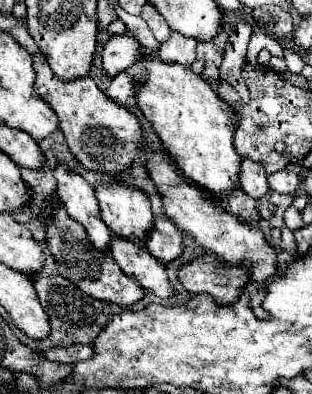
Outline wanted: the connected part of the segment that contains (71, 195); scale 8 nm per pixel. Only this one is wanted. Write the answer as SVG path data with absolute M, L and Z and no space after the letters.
M57 167L55 179L59 183L59 199L69 217L85 227L89 241L97 251L107 251L111 243L111 233L109 229L105 229L105 223L99 217L99 205L93 187L77 173L69 173L67 167Z

